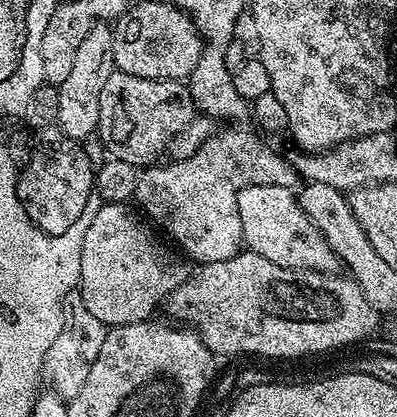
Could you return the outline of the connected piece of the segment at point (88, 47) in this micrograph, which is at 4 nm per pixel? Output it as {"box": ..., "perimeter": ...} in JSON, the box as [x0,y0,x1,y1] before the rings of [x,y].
{"box":[57,22,116,142],"perimeter":[[[100,22],[80,44],[80,50],[76,50],[72,70],[58,88],[60,110],[57,127],[61,135],[71,136],[73,140],[82,142],[85,141],[85,136],[93,137],[97,133],[100,122],[100,94],[104,90],[104,82],[108,82],[110,75],[116,71],[112,54],[113,45],[114,34],[111,25]]]}

